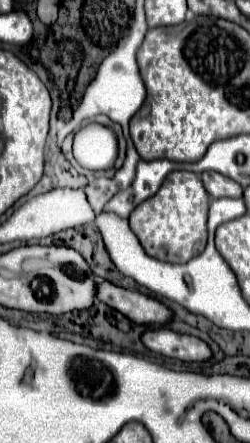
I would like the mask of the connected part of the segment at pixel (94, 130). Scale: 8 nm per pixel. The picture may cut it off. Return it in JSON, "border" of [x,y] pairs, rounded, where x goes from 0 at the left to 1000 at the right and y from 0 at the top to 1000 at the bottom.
{"border":[[[408,278],[328,287],[296,309],[296,359],[360,386],[424,386],[456,372],[472,318],[448,291]]]}

